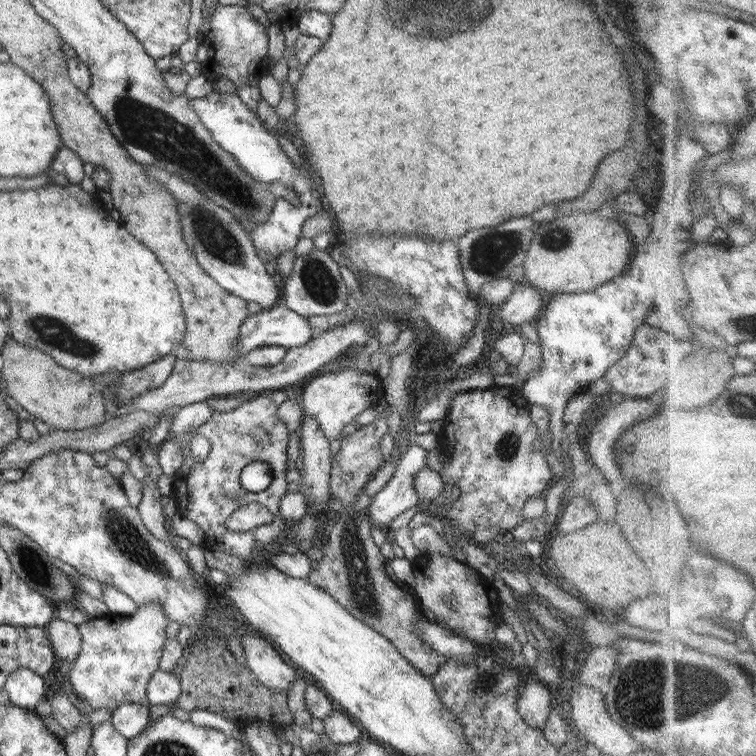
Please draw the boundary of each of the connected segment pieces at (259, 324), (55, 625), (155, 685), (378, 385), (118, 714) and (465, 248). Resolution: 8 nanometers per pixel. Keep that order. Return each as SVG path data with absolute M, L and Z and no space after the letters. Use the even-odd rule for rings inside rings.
M280 303L246 317L239 330L238 351L246 357L260 347L280 346L288 350L304 346L314 336L307 317Z
M52 620L44 627L50 643L52 643L55 655L63 660L74 660L77 658L81 647L79 628L66 620Z
M156 671L149 680L147 698L149 705L171 705L180 700L181 682L175 672Z
M352 368L338 372L317 373L298 388L299 401L305 414L319 422L320 428L329 440L341 440L340 432L344 426L350 424L364 410L376 407L383 399L386 399L382 379L372 371Z
M125 703L111 712L111 725L127 739L138 736L151 719L149 707Z
M532 216L514 218L494 227L472 230L459 239L459 261L469 294L477 297L482 282L509 276L512 268L523 264L537 224Z

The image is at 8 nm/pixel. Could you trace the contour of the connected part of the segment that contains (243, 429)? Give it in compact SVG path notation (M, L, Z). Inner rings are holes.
M261 393L246 399L231 411L214 411L209 419L199 426L194 433L205 436L211 442L211 451L204 460L194 458L189 452L189 434L171 436L173 444L178 444L182 450L184 464L174 475L174 492L172 497L178 503L178 513L196 524L204 531L203 545L210 550L228 552L238 556L245 566L252 564L266 564L272 554L278 554L280 543L287 538L288 520L283 519L279 513L279 502L288 491L286 481L286 449L288 446L289 428L280 420L277 413L279 407L270 393ZM250 436L254 450L249 454L242 454L245 447L245 438ZM251 462L265 462L273 473L273 481L262 493L251 493L242 488L239 478L241 470ZM255 502L265 506L273 515L270 524L263 524L254 530L243 534L231 534L226 528L226 519L240 506ZM260 542L260 552L255 550L254 544Z

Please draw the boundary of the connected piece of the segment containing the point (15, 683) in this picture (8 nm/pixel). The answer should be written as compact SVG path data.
M18 669L8 675L2 691L8 693L11 704L35 711L46 692L46 682L33 670Z

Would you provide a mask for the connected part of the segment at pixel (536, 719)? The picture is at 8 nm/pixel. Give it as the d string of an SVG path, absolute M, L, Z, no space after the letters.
M532 682L518 694L517 711L526 724L541 729L551 715L551 695L546 683Z

